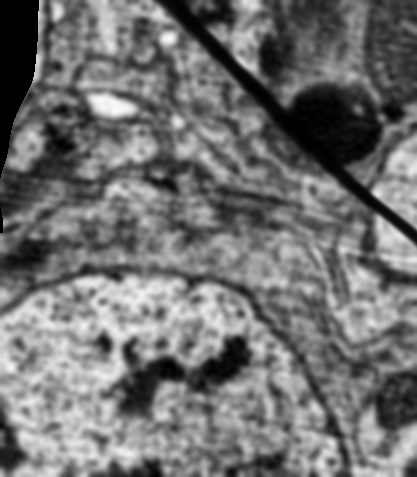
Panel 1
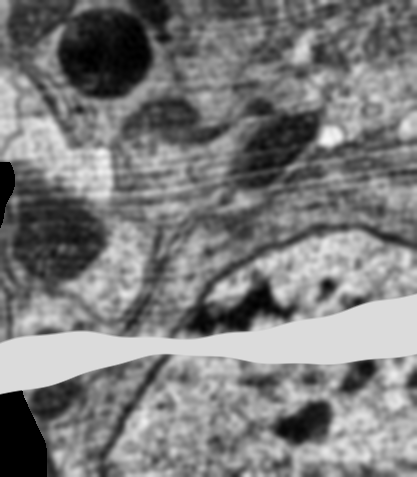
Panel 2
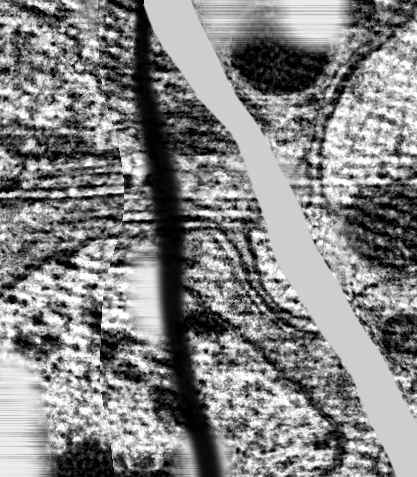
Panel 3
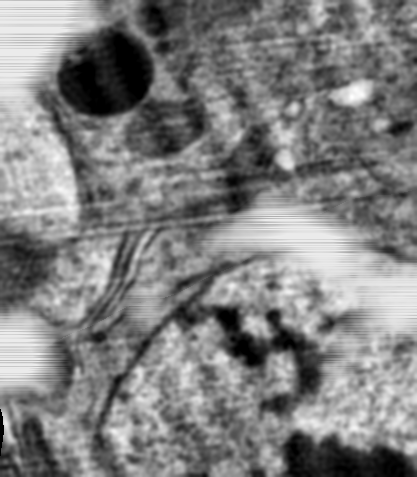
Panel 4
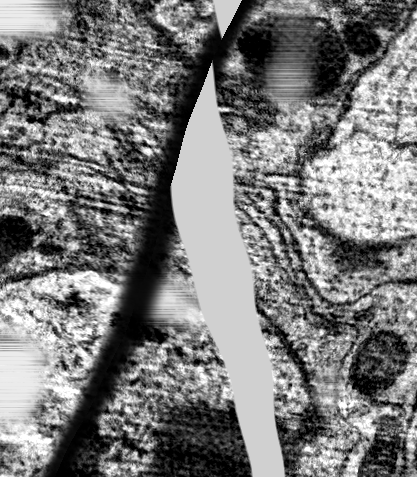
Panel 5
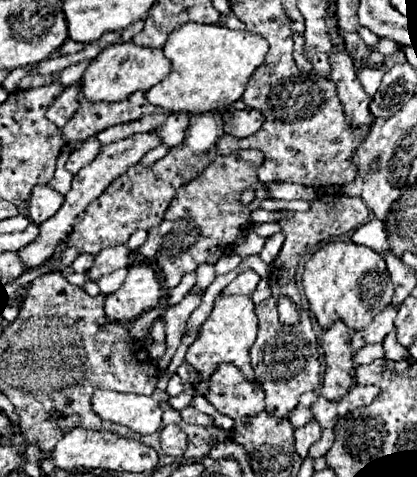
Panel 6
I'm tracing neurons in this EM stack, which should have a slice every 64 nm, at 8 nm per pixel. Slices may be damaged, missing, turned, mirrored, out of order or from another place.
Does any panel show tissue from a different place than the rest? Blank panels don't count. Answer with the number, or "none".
6

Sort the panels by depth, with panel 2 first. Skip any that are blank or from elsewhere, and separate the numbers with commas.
2, 3, 4, 1, 5

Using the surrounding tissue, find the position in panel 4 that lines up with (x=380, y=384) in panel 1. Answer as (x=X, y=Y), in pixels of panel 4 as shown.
(x=73, y=347)

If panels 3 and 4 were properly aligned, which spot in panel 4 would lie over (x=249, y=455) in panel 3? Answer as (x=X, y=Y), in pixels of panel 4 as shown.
(x=164, y=448)

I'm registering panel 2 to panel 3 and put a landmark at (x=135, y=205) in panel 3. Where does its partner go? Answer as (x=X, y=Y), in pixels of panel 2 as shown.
(x=335, y=175)

